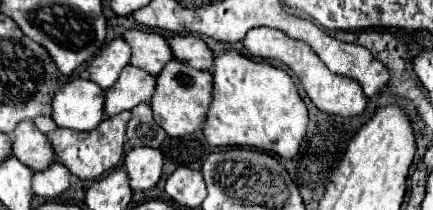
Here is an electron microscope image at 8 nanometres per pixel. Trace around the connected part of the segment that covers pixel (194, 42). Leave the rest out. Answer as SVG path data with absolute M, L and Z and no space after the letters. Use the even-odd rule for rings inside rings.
M185 35L185 37L173 37L173 39L169 39L169 43L175 53L175 59L187 63L193 69L211 71L211 67L215 63L215 55L203 39L193 37L193 35Z

